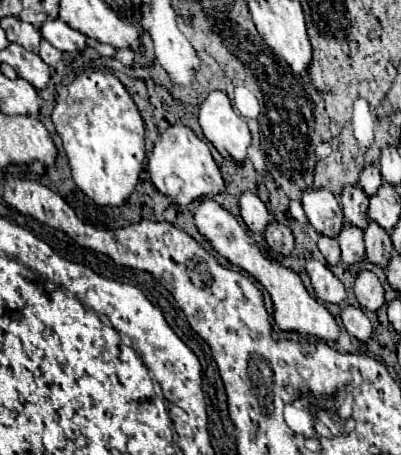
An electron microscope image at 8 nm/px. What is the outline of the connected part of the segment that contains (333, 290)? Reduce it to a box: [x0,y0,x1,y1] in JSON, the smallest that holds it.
[307,261,345,303]

